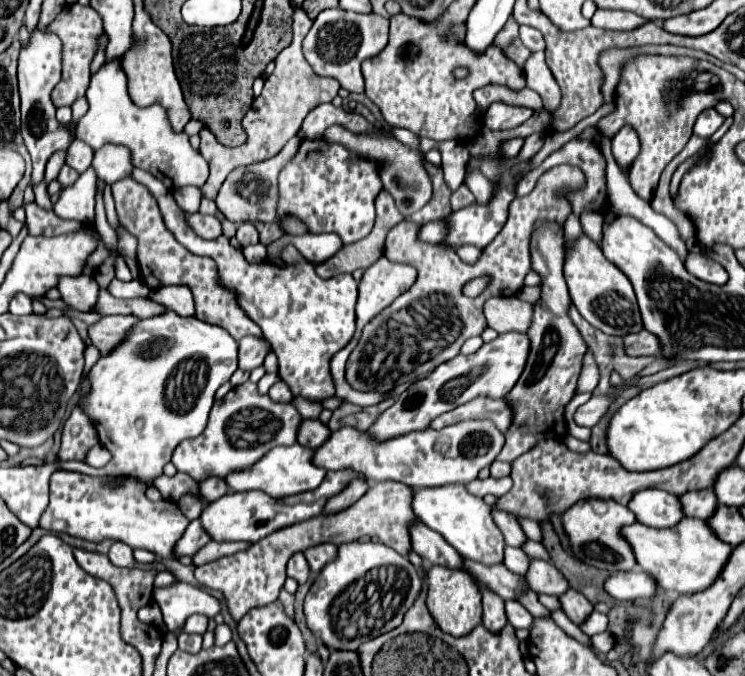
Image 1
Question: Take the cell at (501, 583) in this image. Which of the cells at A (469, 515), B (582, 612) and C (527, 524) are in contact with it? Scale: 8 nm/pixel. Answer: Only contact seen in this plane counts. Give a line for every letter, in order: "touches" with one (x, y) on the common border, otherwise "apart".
A: touches (481, 563)
B: apart
C: apart

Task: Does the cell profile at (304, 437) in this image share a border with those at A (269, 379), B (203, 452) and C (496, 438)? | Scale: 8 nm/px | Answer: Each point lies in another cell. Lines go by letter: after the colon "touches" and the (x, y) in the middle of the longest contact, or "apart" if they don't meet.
A: apart
B: touches (298, 430)
C: touches (324, 442)

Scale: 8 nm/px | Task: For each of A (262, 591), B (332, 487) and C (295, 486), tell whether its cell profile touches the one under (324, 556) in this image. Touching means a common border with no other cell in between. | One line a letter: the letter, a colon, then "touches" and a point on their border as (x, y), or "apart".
A: touches (321, 543)
B: apart
C: apart

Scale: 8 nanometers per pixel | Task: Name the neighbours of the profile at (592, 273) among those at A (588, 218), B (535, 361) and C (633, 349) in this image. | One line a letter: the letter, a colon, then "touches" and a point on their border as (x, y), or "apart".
A: touches (591, 239)
B: touches (564, 278)
C: touches (633, 332)

